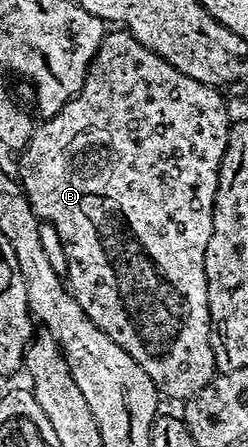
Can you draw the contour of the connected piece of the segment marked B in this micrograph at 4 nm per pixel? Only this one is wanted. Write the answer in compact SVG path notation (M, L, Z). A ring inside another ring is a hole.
M116 28L105 33L100 41L96 57L92 59L84 87L76 97L66 103L55 116L44 122L32 134L31 140L23 150L19 151L20 174L18 181L23 186L26 196L32 205L32 211L41 222L54 224L58 228L58 236L62 236L62 248L66 248L68 273L66 285L72 291L78 304L82 304L82 312L118 344L130 356L134 356L134 364L150 376L157 390L165 399L193 398L202 388L211 384L218 371L216 369L216 350L212 346L212 317L208 307L208 281L206 280L206 244L210 244L210 236L214 228L214 204L220 180L220 165L228 147L228 106L219 89L207 86L198 80L190 80L174 64L162 60L150 48L146 48L133 34L123 28Z

